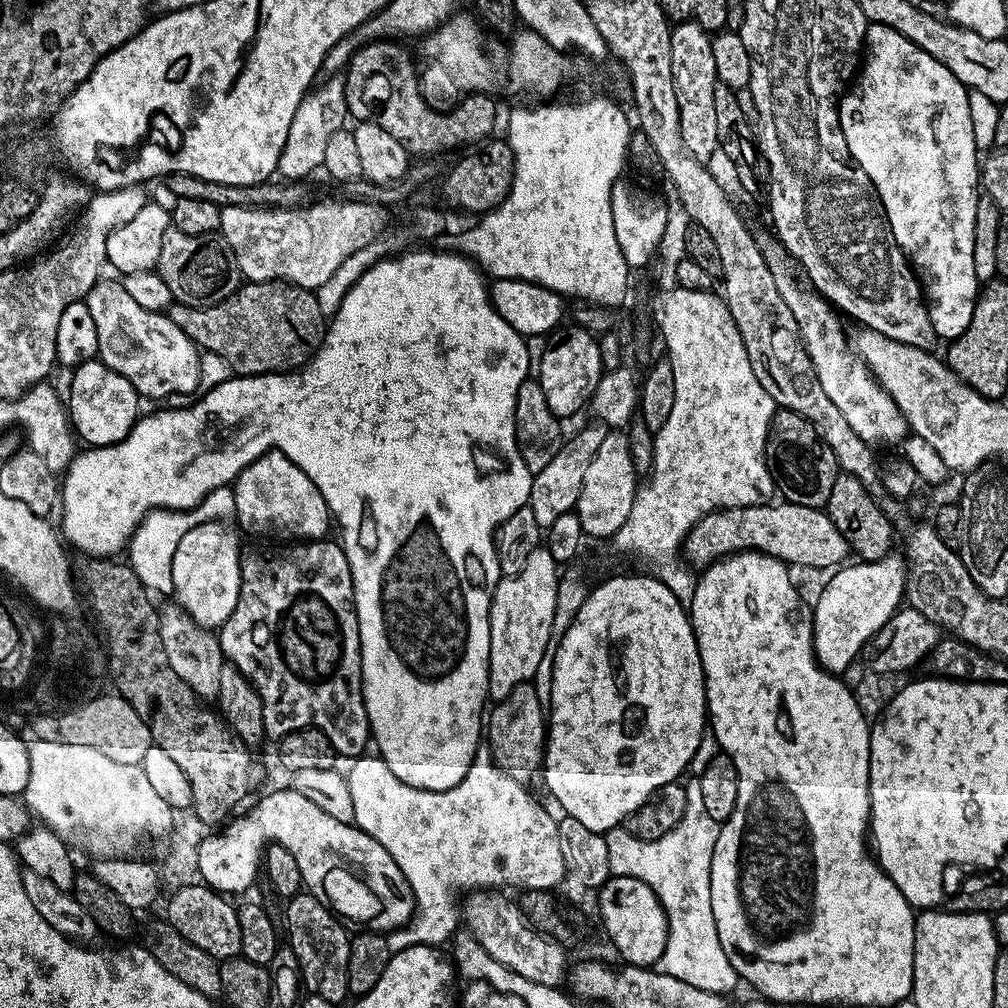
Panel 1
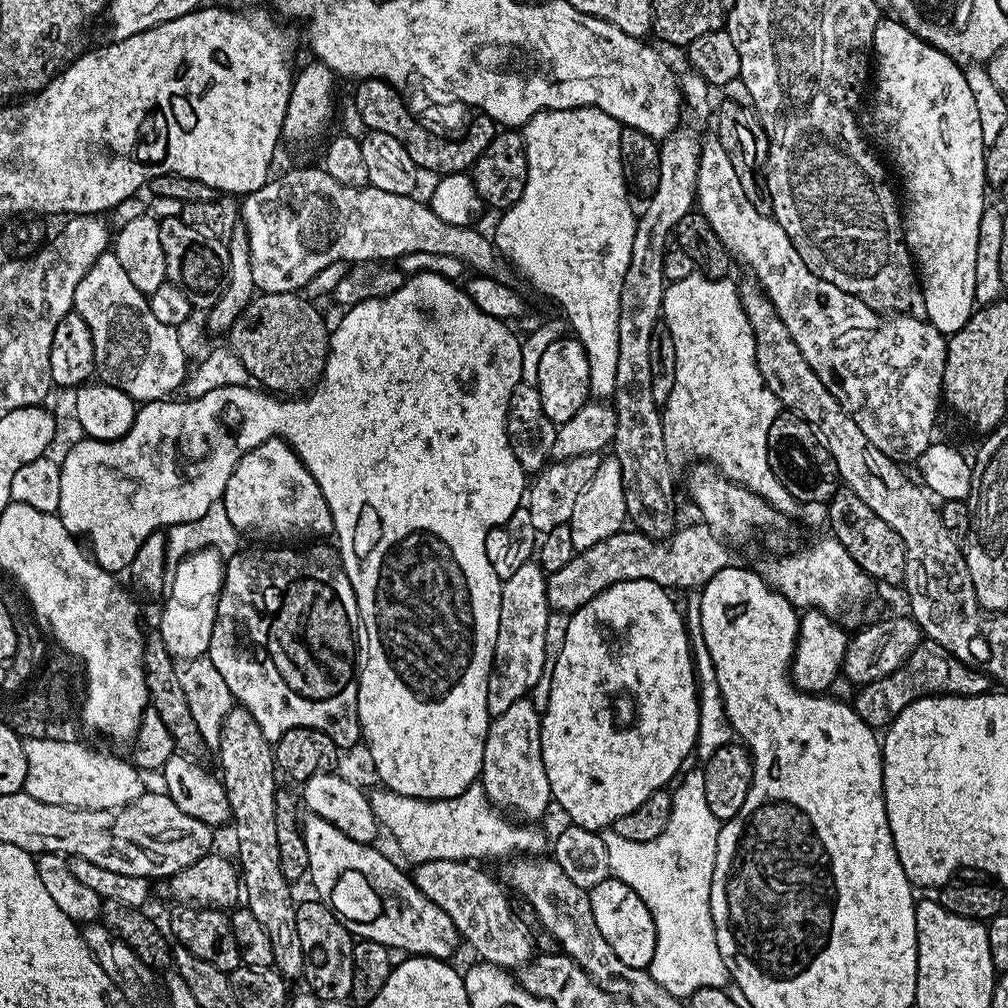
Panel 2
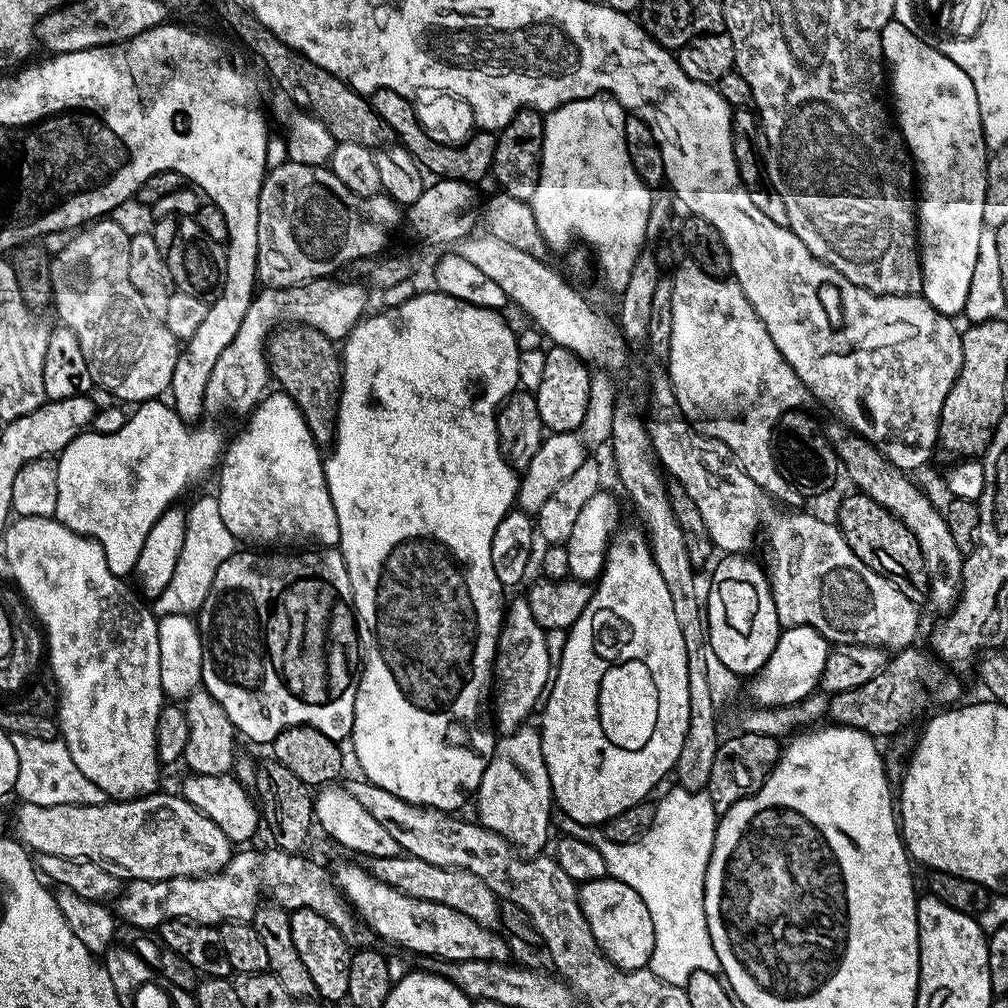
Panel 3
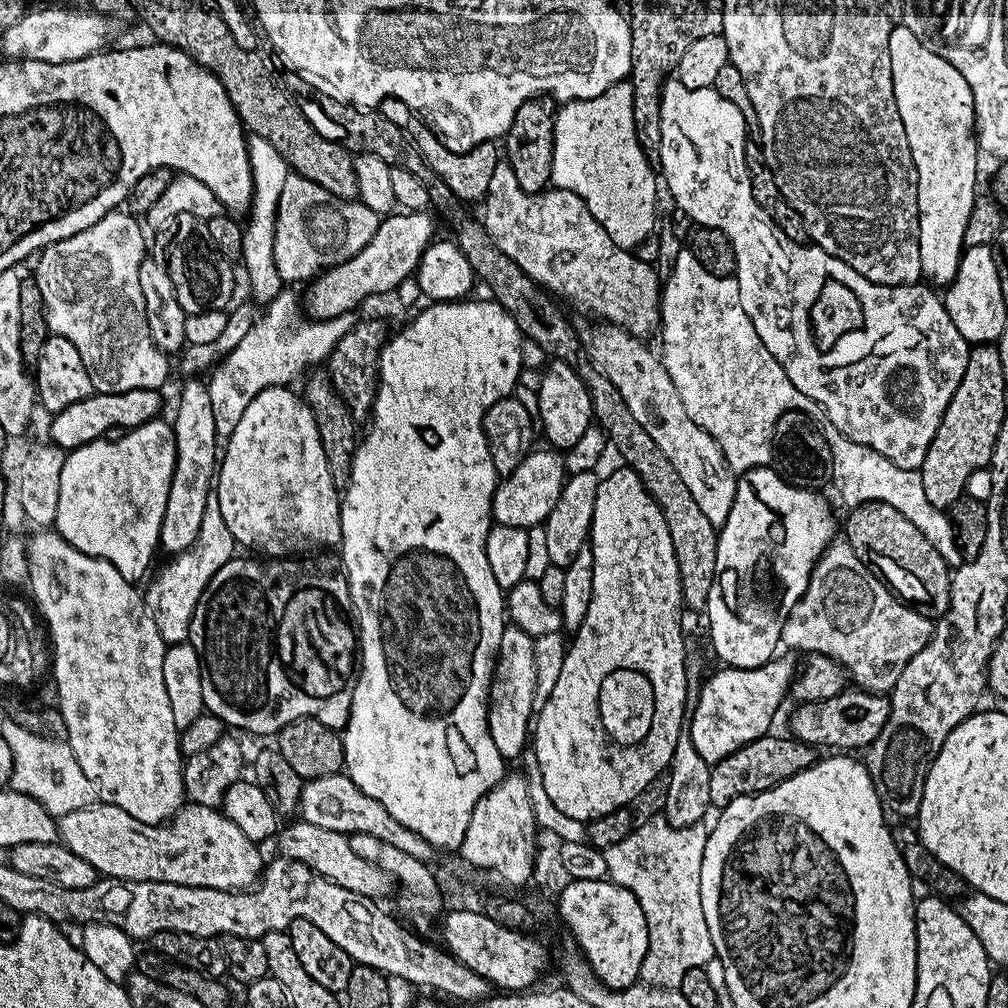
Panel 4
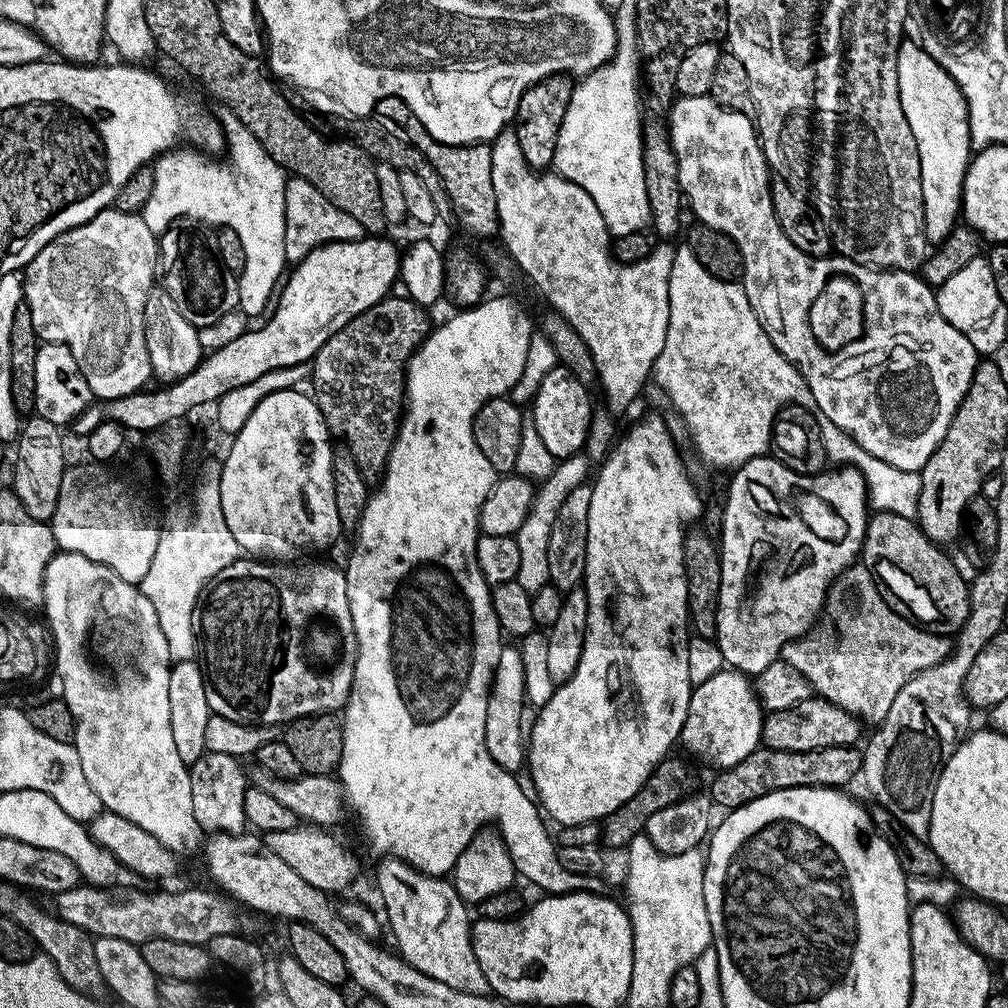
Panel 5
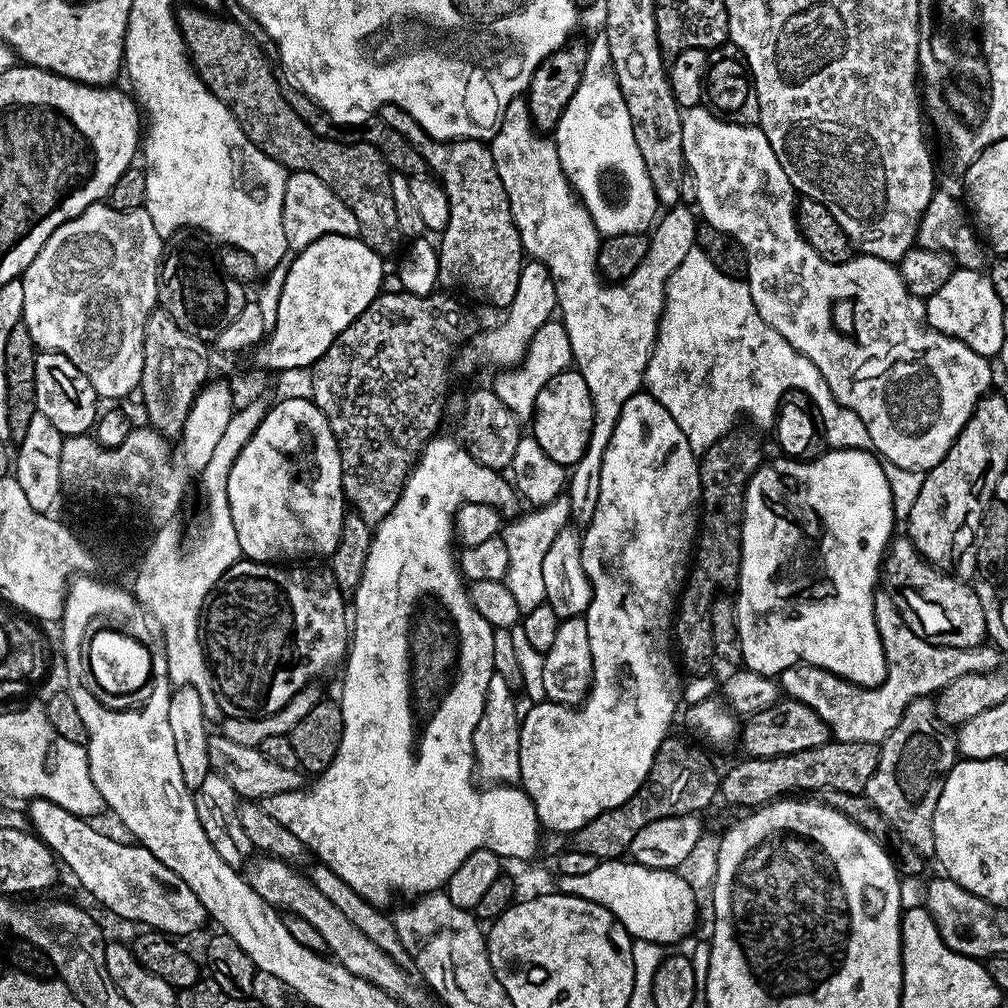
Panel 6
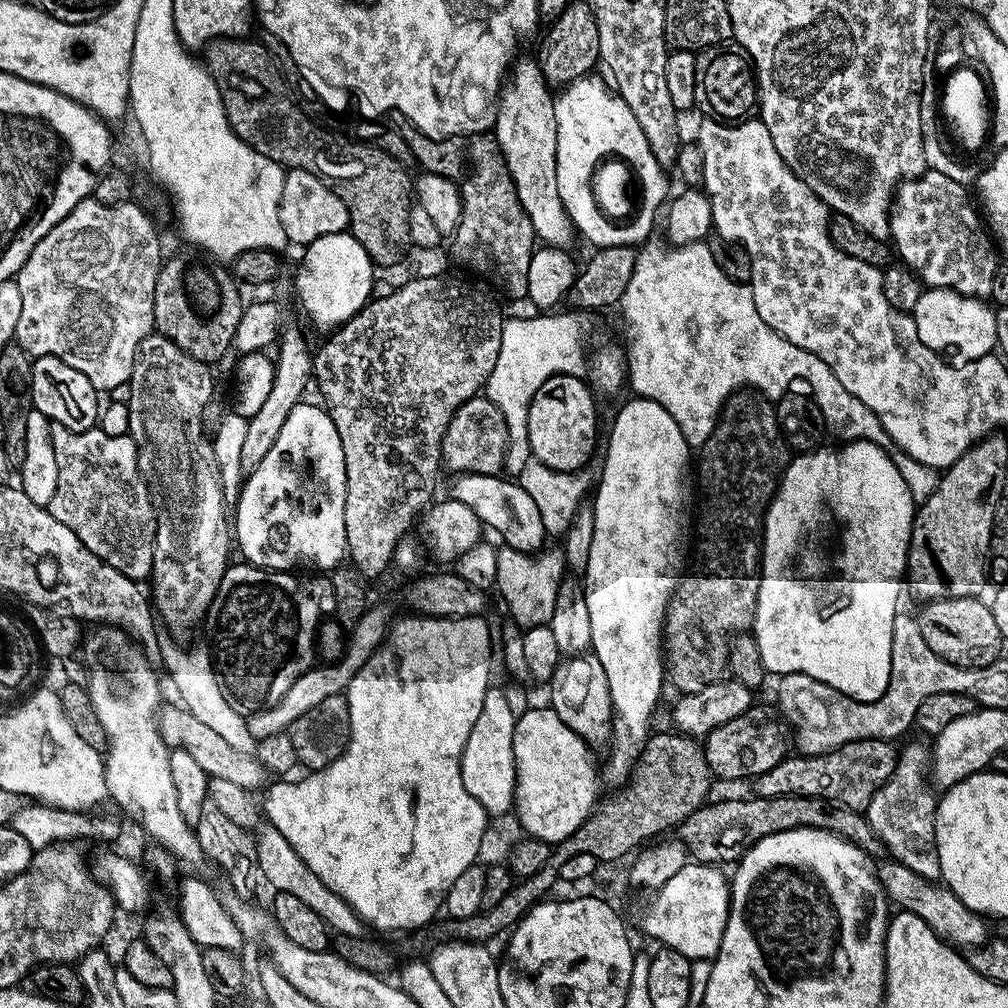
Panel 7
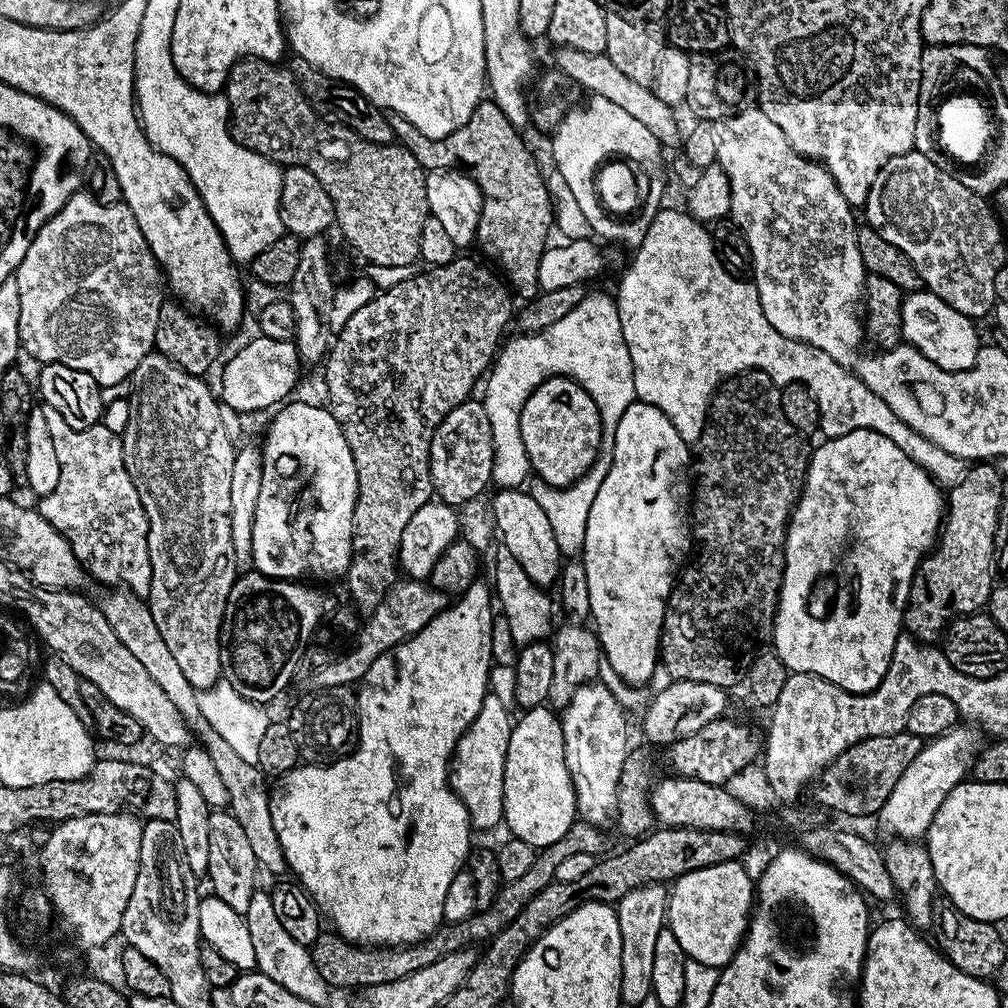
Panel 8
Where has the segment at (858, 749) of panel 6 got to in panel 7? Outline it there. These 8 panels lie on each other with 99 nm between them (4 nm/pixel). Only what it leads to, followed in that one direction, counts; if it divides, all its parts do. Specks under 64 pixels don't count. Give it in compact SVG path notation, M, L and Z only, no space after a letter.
M855 740L823 756L789 754L766 774L755 777L755 795L775 796L817 796L841 804L855 812L864 812L870 806L870 798L886 783L896 769L898 748L890 740Z

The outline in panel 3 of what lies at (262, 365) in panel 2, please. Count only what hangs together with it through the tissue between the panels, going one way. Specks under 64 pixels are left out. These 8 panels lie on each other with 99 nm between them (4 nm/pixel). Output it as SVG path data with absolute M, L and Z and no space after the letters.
M292 322L289 328L280 326L267 341L267 361L279 391L294 401L308 424L310 434L321 446L328 446L336 438L336 419L340 405L340 386L344 382L342 356L337 345L310 325Z

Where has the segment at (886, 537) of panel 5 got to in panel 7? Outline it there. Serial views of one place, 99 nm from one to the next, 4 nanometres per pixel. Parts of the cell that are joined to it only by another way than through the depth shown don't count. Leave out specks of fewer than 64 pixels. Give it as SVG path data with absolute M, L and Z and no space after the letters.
M974 596L962 598L946 598L930 600L918 612L916 621L920 627L922 638L926 638L926 646L938 654L946 662L963 668L981 668L990 666L1001 659L1000 652L1006 644L1006 637L998 630L998 622L994 622L994 614L983 599Z

